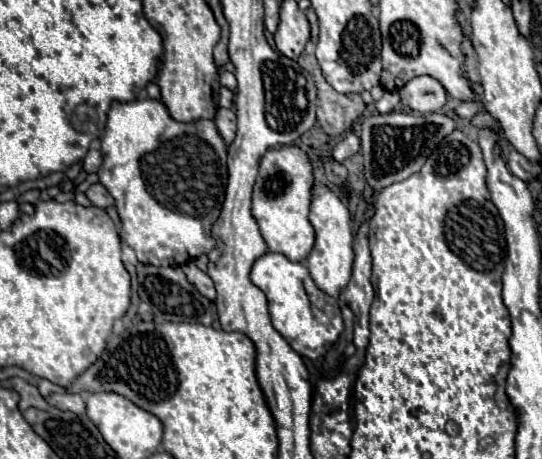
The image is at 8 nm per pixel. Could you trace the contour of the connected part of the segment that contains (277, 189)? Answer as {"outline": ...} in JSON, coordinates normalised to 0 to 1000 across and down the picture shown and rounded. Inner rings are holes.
{"outline":[[[548,318],[500,322],[482,344],[478,383],[467,410],[463,466],[474,479],[482,514],[500,549],[522,553],[537,571],[559,571],[577,540],[581,505],[570,488],[570,444],[574,444],[574,357],[566,336]]]}

